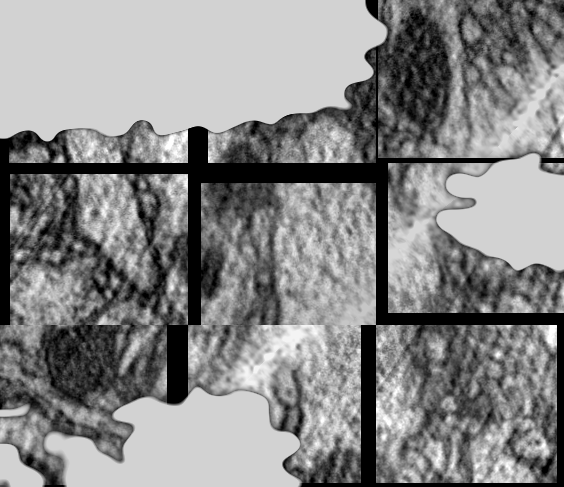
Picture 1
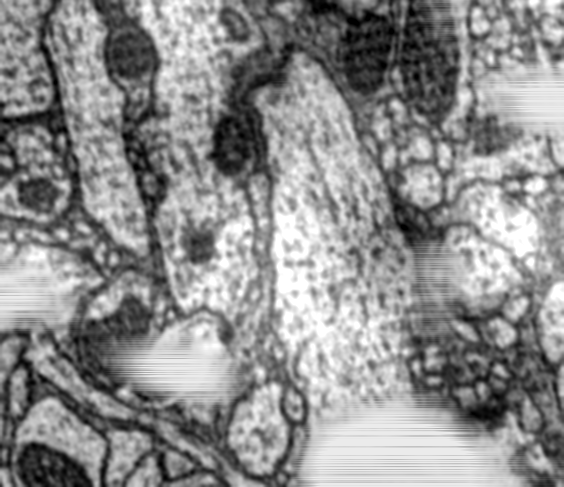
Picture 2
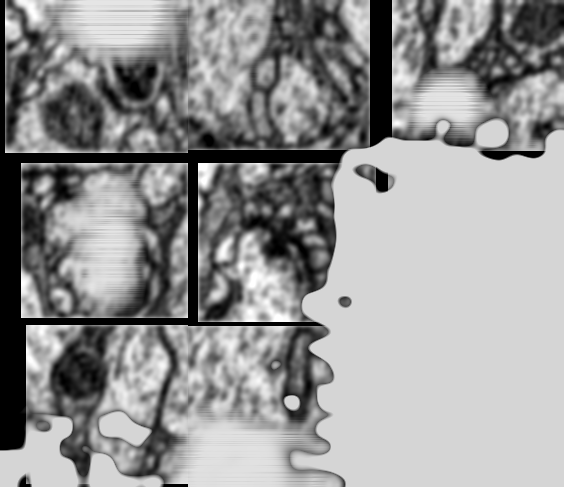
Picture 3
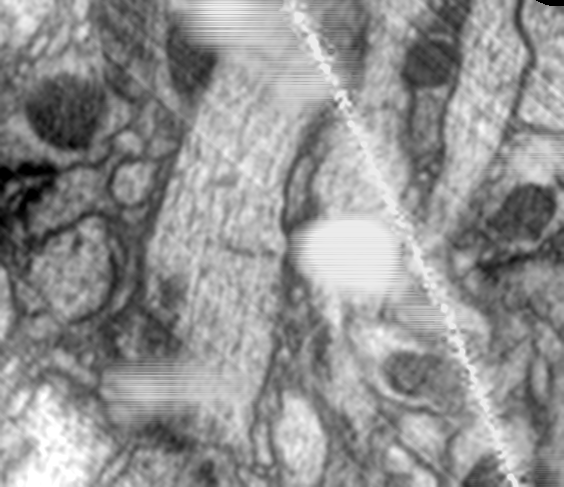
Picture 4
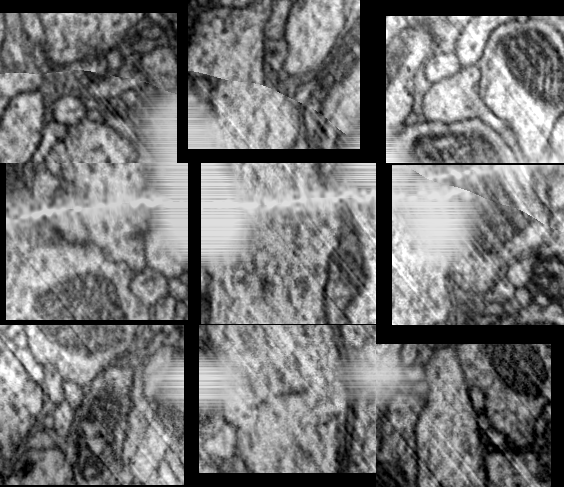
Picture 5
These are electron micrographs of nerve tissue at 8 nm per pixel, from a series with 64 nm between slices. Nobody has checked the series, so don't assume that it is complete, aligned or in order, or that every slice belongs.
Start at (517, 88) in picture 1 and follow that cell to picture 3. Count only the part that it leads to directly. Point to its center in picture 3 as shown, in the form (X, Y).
(66, 46)

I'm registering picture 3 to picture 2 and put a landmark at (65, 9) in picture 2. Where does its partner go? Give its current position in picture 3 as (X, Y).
(148, 330)

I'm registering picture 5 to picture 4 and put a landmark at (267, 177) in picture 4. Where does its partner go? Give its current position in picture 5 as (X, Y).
(303, 298)

